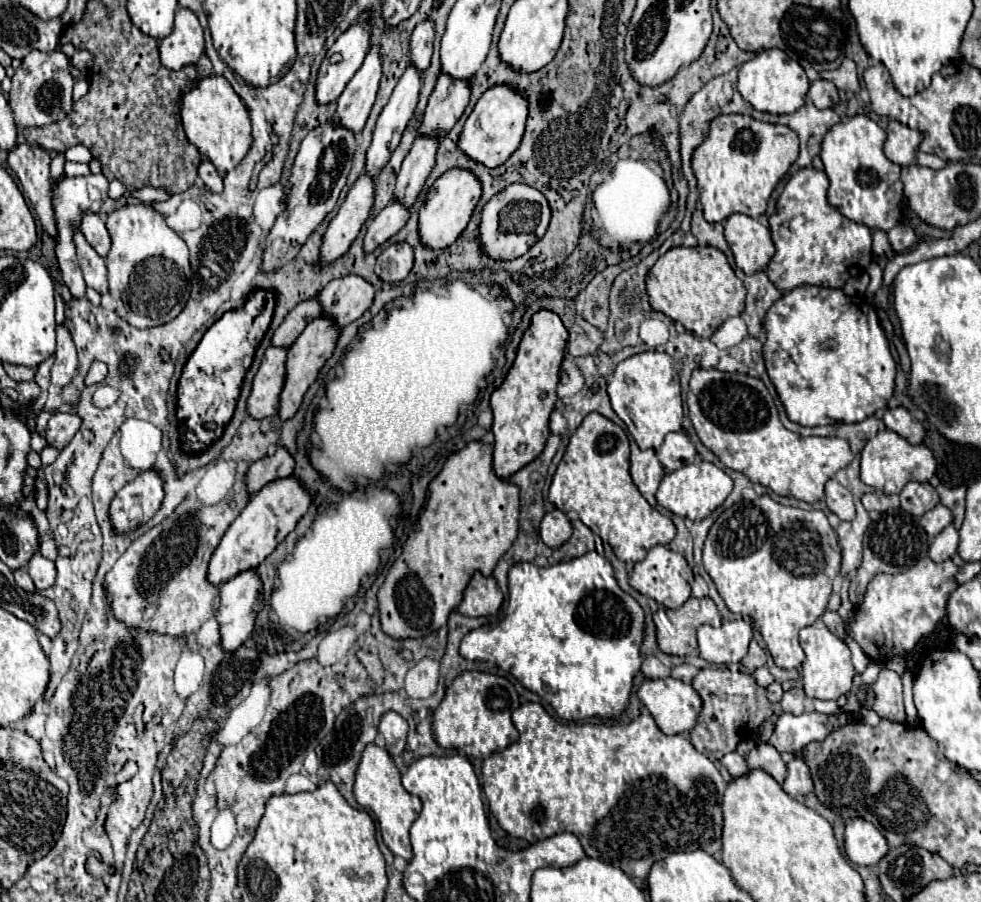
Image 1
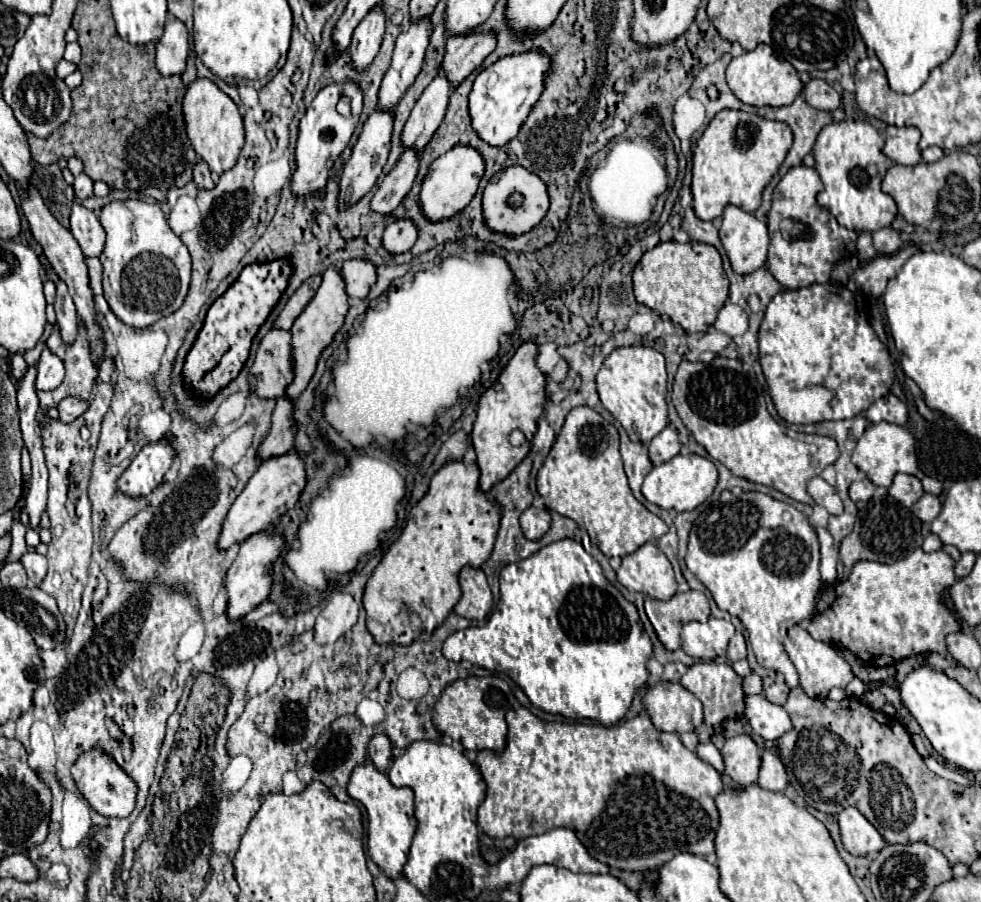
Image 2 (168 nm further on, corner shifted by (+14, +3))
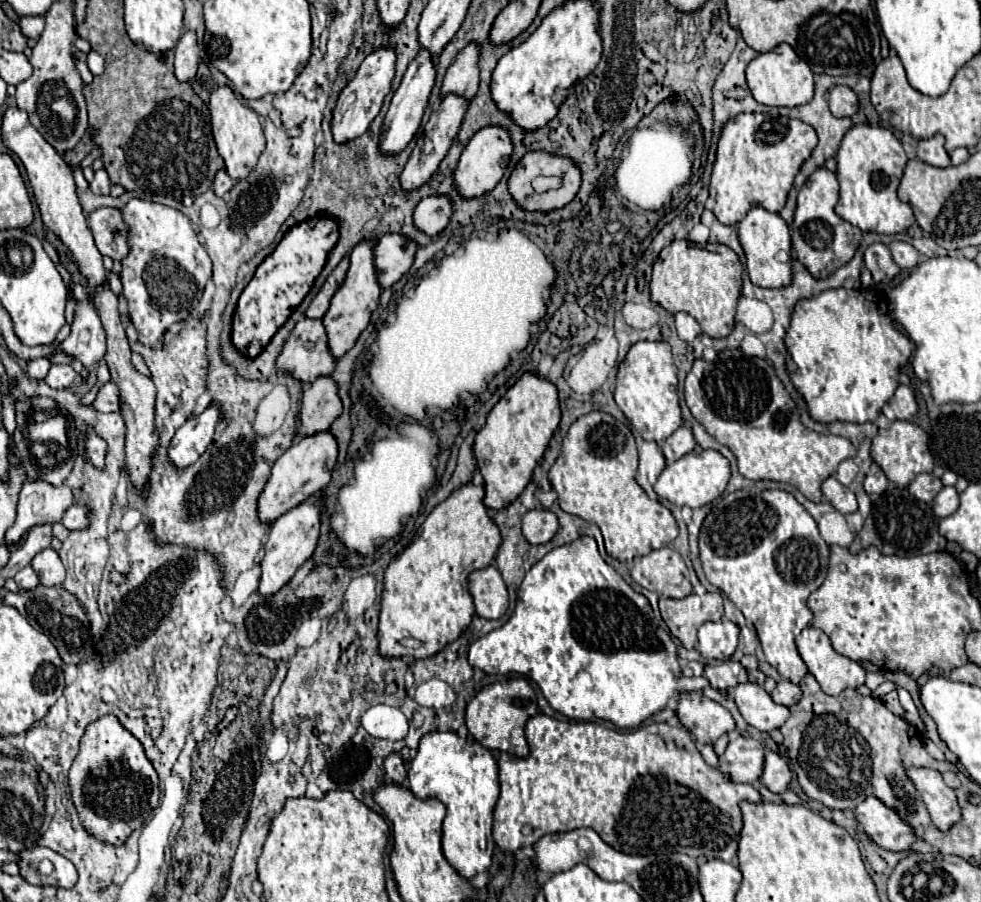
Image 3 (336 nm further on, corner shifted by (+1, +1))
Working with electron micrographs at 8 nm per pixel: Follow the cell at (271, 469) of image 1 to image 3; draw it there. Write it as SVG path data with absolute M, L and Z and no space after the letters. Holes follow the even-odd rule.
M319 377L303 391L301 427L299 435L313 435L327 431L343 411L343 403L337 395L337 383L333 377Z

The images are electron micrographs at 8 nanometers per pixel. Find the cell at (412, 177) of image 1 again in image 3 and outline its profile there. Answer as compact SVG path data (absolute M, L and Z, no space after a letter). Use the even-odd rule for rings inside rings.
M471 41L465 49L461 49L445 73L441 93L447 95L449 91L457 95L465 95L467 99L473 97L479 89L479 43Z

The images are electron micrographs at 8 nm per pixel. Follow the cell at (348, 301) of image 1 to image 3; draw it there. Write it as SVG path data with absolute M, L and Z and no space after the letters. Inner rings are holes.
M383 235L375 247L375 265L381 287L395 285L413 265L417 243L405 235Z

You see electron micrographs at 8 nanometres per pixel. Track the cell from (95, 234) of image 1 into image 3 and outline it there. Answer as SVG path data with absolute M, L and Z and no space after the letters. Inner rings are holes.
M101 207L89 213L87 217L89 229L95 237L95 245L101 255L111 257L113 261L121 261L129 253L129 225L123 221L119 209Z

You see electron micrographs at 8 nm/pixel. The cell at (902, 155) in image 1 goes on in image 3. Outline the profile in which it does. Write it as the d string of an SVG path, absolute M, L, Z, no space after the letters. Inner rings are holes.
M935 135L931 139L919 141L917 157L933 167L949 167L951 165L949 153L945 151L945 137L943 135Z

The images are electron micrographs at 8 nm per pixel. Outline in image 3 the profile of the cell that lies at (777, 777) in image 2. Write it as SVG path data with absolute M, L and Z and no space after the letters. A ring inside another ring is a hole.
M767 751L765 753L765 769L763 769L759 781L773 793L787 791L789 781L791 781L791 771L789 771L787 761L781 755Z

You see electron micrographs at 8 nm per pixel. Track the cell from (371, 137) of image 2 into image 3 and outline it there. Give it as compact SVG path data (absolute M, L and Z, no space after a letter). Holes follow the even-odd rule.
M421 49L417 53L417 57L409 63L399 89L393 93L393 101L391 101L389 113L387 113L385 123L383 123L383 133L381 133L381 151L385 155L395 155L395 153L403 151L405 145L417 133L421 117L423 117L423 111L427 107L429 93L431 93L433 83L435 83L435 75L437 75L437 61L433 61L433 57L431 57L429 51Z

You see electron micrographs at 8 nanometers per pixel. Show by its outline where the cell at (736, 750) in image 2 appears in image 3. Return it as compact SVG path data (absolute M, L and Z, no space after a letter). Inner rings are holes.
M735 737L719 757L719 771L735 783L757 783L763 771L765 747L757 739Z

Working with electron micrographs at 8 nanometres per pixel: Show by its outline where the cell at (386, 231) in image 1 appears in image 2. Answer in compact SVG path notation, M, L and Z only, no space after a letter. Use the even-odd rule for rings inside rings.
M406 149L400 155L396 167L384 177L378 191L374 193L370 203L372 211L392 213L410 191L416 173L418 173L418 155L414 149Z

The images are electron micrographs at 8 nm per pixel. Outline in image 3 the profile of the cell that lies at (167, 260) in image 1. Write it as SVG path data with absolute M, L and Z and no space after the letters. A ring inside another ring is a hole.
M131 199L121 213L131 227L131 251L121 261L123 297L129 303L129 317L139 333L139 343L159 349L165 331L173 323L187 319L197 307L203 289L213 275L211 259L205 247L199 243L189 217L181 211L153 201Z

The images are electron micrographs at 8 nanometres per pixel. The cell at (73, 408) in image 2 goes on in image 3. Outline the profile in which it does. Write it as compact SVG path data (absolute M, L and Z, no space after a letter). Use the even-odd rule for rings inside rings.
M105 383L97 395L97 399L93 401L93 407L97 411L119 411L121 409L121 397L119 397L119 391L117 391L117 385L115 383Z

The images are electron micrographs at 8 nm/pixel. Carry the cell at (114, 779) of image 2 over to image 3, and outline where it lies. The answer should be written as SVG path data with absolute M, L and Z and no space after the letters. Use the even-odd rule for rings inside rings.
M103 715L85 727L79 753L69 769L69 789L85 831L109 845L121 845L135 829L141 829L161 797L157 773L143 745L115 715Z

